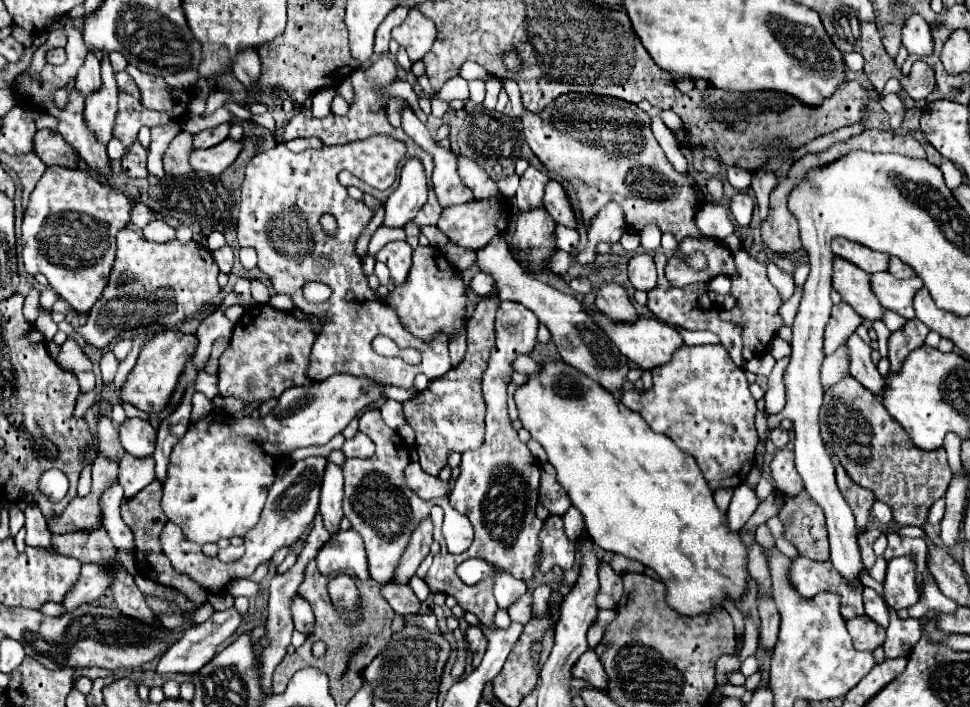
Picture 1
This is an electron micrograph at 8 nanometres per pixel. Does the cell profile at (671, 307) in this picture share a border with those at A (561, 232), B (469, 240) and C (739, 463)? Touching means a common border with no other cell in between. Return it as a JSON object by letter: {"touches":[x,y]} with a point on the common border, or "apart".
{"A":"apart","B":"apart","C":{"touches":[729,356]}}

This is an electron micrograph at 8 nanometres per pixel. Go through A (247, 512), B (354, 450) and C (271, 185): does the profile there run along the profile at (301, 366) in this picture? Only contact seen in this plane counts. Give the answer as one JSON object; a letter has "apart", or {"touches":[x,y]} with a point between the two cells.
{"A":{"touches":[295,386]},"B":"apart","C":{"touches":[309,359]}}

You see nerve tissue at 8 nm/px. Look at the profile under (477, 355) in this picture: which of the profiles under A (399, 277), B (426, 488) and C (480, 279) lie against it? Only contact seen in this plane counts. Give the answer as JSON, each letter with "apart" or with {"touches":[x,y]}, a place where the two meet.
{"A":"apart","B":{"touches":[426,471]},"C":{"touches":[486,297]}}

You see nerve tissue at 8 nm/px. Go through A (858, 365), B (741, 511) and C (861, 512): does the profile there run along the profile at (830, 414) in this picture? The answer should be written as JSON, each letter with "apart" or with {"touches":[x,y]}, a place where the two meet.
{"A":{"touches":[864,385]},"B":"apart","C":{"touches":[855,481]}}

